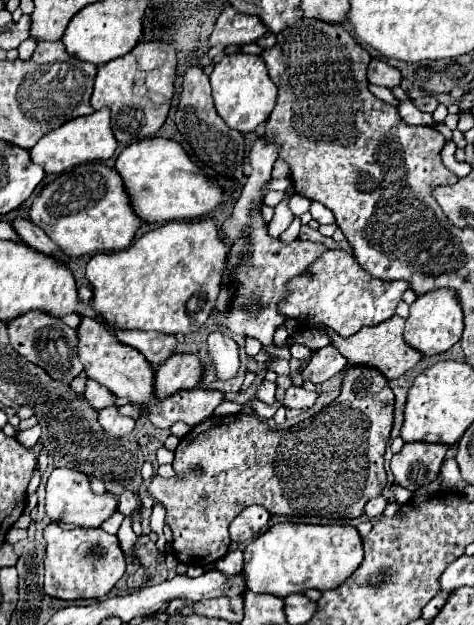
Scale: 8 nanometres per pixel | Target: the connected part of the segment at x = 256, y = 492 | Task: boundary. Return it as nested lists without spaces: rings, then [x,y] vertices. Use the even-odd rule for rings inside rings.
[[[360,366],[360,368],[350,368],[346,374],[344,374],[344,384],[342,384],[342,392],[340,396],[330,404],[326,406],[322,412],[314,414],[312,418],[288,428],[288,430],[272,430],[264,420],[258,420],[254,414],[234,414],[234,416],[212,416],[208,420],[204,420],[202,424],[194,426],[192,432],[188,432],[176,452],[174,452],[174,470],[176,474],[184,474],[184,478],[170,478],[170,480],[164,480],[160,476],[154,476],[148,490],[150,494],[160,502],[164,504],[166,508],[166,524],[172,528],[172,534],[174,534],[174,540],[172,540],[172,548],[174,548],[174,554],[178,558],[178,562],[182,564],[188,564],[188,566],[206,566],[206,564],[214,564],[216,560],[220,560],[226,552],[228,552],[228,546],[230,546],[230,534],[228,528],[230,522],[242,512],[242,508],[246,506],[252,506],[252,504],[260,504],[264,506],[270,514],[282,514],[282,516],[322,516],[322,518],[360,518],[364,514],[364,506],[368,500],[372,500],[374,496],[378,496],[386,484],[386,470],[384,470],[384,450],[386,450],[386,444],[390,440],[390,430],[392,430],[392,424],[394,424],[394,392],[390,390],[388,386],[388,380],[374,368],[366,368],[366,366]],[[196,454],[204,454],[202,456],[202,468],[200,468],[200,476],[194,474],[196,470]]]

